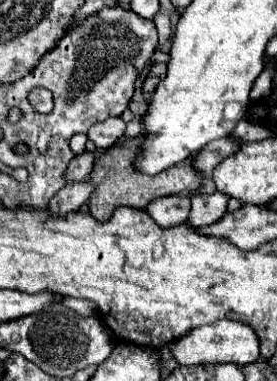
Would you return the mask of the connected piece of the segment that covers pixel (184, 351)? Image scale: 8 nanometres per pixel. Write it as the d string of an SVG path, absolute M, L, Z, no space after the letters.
M215 321L211 325L197 327L189 331L187 335L175 339L171 345L171 355L179 365L217 365L217 363L235 363L235 365L249 365L259 359L259 341L255 341L255 335L251 329L247 329L241 321Z

